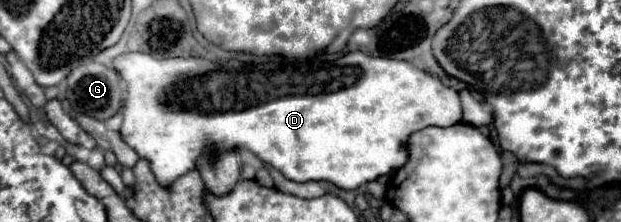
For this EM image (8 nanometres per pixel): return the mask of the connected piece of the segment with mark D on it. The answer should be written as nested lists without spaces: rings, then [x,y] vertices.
[[[128,52],[122,54],[114,60],[114,68],[118,70],[118,74],[122,76],[122,80],[126,82],[126,98],[124,98],[124,108],[122,108],[122,126],[120,126],[120,134],[122,140],[140,156],[146,158],[150,162],[150,170],[154,170],[154,176],[158,178],[158,182],[162,182],[162,186],[170,186],[170,182],[178,180],[182,174],[188,174],[190,170],[196,168],[198,158],[204,156],[204,152],[212,154],[212,160],[222,152],[222,150],[236,150],[236,148],[244,148],[248,152],[252,152],[254,156],[258,156],[264,164],[280,170],[288,180],[294,182],[310,182],[310,180],[326,180],[332,182],[340,188],[346,190],[354,190],[366,182],[376,180],[382,174],[388,174],[390,170],[396,170],[400,166],[406,164],[406,144],[410,134],[414,134],[416,130],[422,130],[426,126],[452,126],[462,122],[462,108],[460,108],[460,96],[456,90],[444,86],[438,78],[426,74],[424,70],[404,62],[404,60],[390,60],[390,58],[374,58],[368,56],[364,52],[348,52],[344,56],[340,56],[338,60],[332,62],[300,62],[300,60],[284,60],[280,56],[272,56],[262,60],[260,64],[244,64],[240,60],[228,60],[224,64],[212,64],[204,58],[166,58],[166,60],[158,60],[150,54],[144,52]]]

